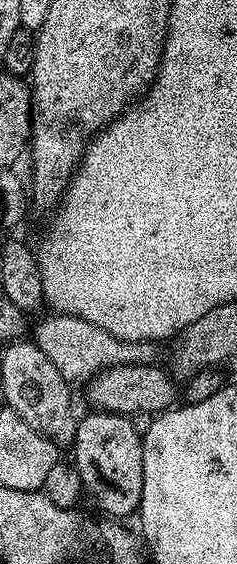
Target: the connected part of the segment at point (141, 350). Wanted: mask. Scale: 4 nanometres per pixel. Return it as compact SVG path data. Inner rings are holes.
M51 313L43 318L35 327L32 335L34 343L56 365L57 371L70 383L87 381L98 375L105 368L116 367L119 364L147 365L155 355L156 344L126 342L106 333L99 326L85 321L78 315Z

